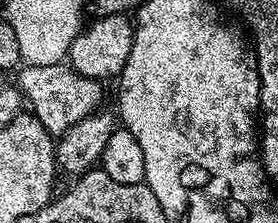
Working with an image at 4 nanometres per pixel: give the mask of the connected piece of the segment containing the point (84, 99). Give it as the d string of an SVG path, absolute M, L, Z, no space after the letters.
M67 63L52 66L24 66L19 72L18 87L25 101L30 105L31 115L40 119L42 126L53 138L63 136L66 130L70 130L70 126L82 122L82 118L91 116L101 107L100 99L104 96L103 90L100 89L103 88L101 81L91 80L78 74Z

